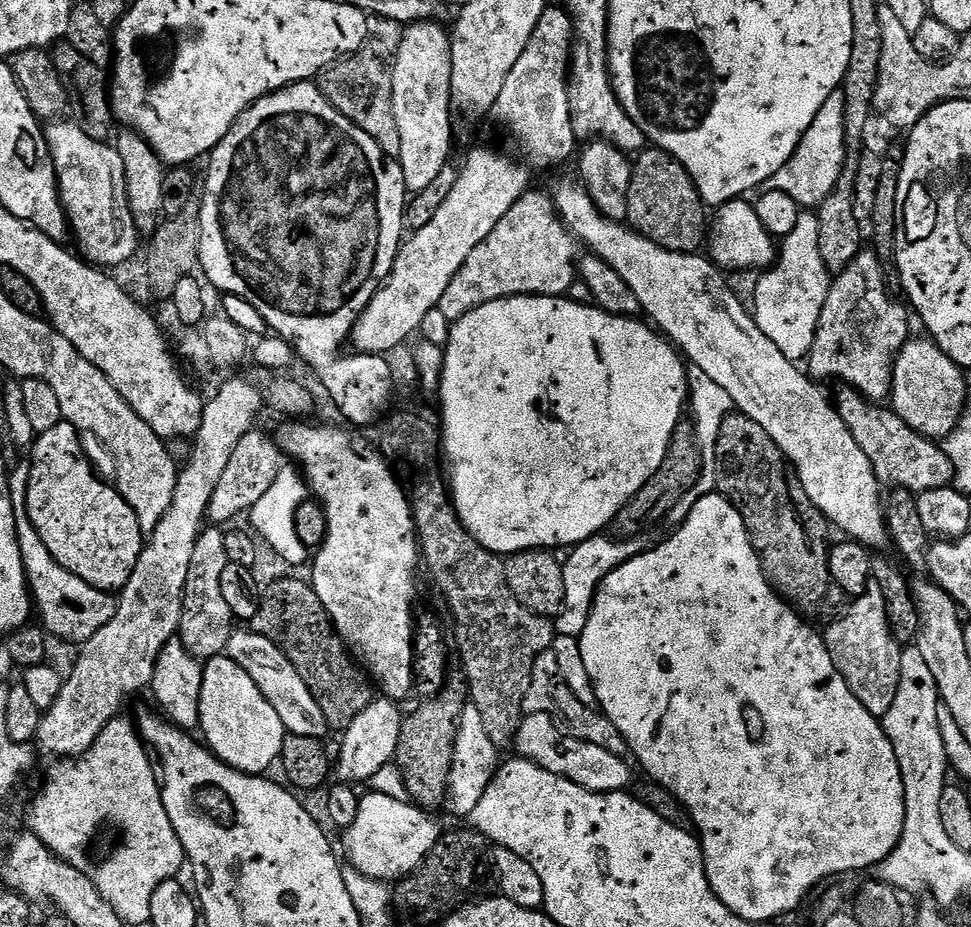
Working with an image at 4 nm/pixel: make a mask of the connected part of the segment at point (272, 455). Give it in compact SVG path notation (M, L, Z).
M253 430L243 435L242 441L238 442L238 446L234 448L234 453L230 456L229 465L226 466L225 473L222 474L218 489L211 496L209 511L213 517L216 515L217 520L215 521L220 524L226 524L226 521L236 517L238 512L243 512L244 514L250 511L265 496L266 492L270 490L272 484L276 482L283 463L284 454L269 433L266 435L259 432L259 430Z

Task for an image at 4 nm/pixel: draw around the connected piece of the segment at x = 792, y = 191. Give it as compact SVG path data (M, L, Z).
M839 91L830 94L822 110L818 110L818 118L810 122L806 134L800 139L800 145L794 150L794 154L772 175L771 187L780 192L782 196L788 196L799 204L801 209L812 210L819 206L828 195L836 189L838 178L842 174L844 165L844 110L846 101Z

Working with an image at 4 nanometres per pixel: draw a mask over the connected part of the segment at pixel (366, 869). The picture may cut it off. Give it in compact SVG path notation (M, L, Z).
M369 791L360 796L360 809L356 819L343 833L344 848L348 851L347 863L363 876L375 880L396 882L413 875L428 858L428 851L442 835L425 809L409 802L398 801L386 794Z

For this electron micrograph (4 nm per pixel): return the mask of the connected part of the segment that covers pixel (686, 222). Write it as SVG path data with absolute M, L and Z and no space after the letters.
M655 146L645 147L635 157L628 191L627 223L659 248L671 252L695 253L706 240L706 205L692 176L669 152Z

